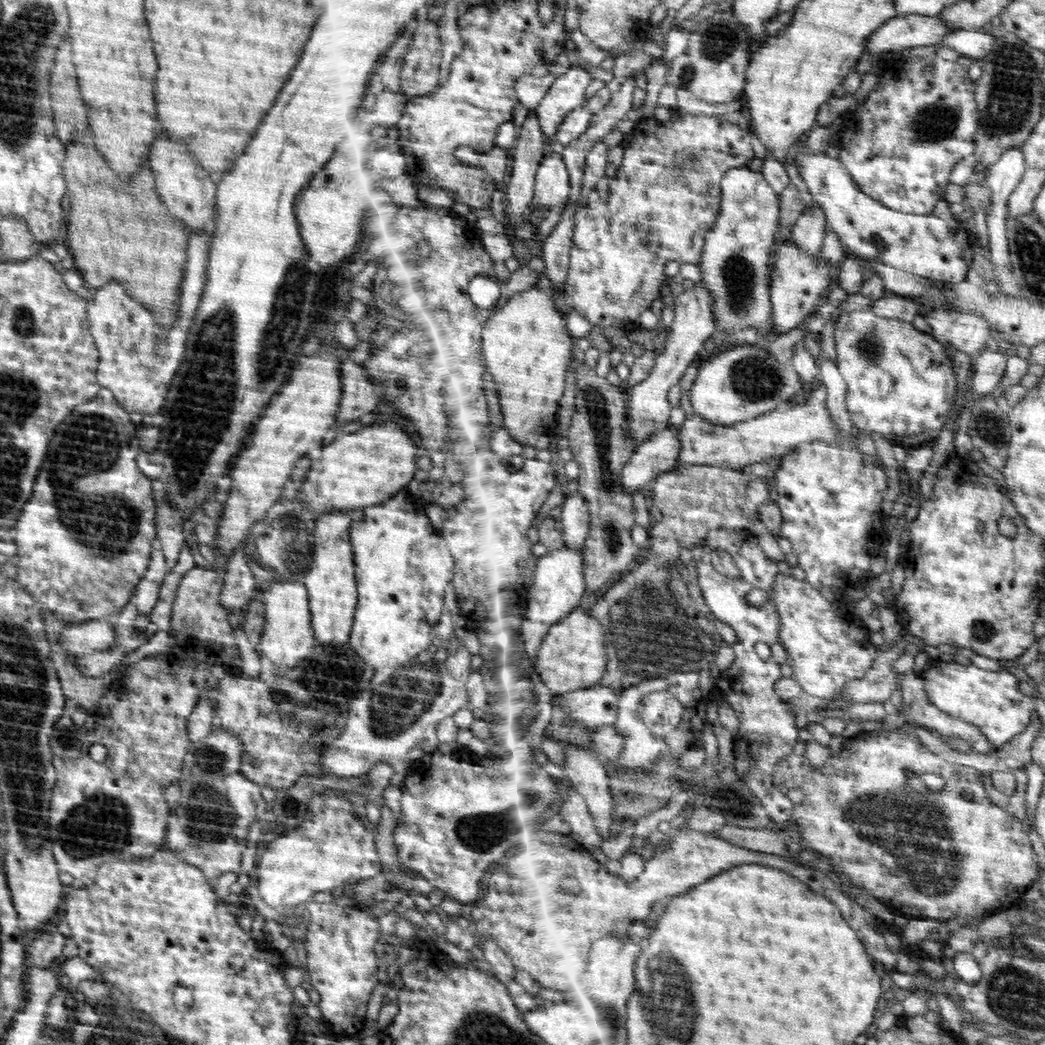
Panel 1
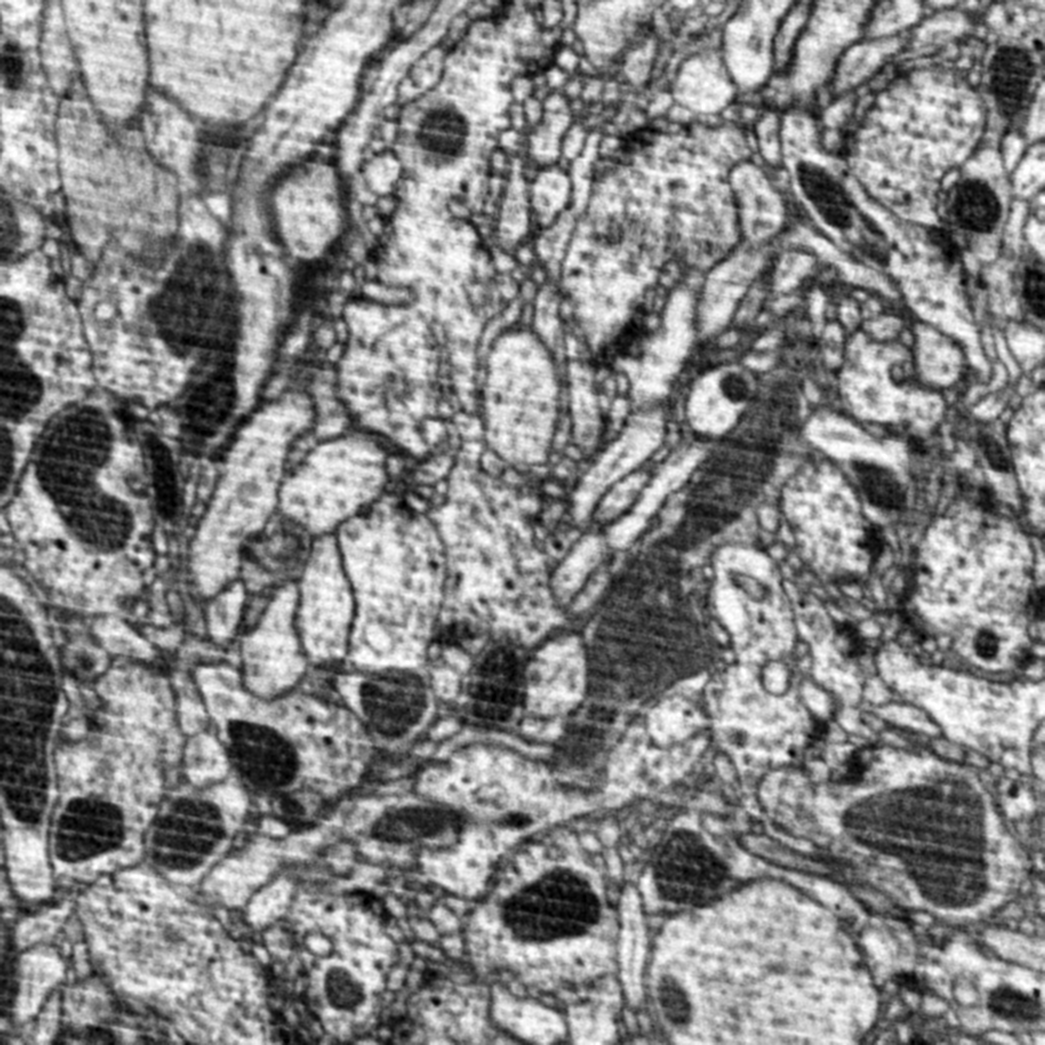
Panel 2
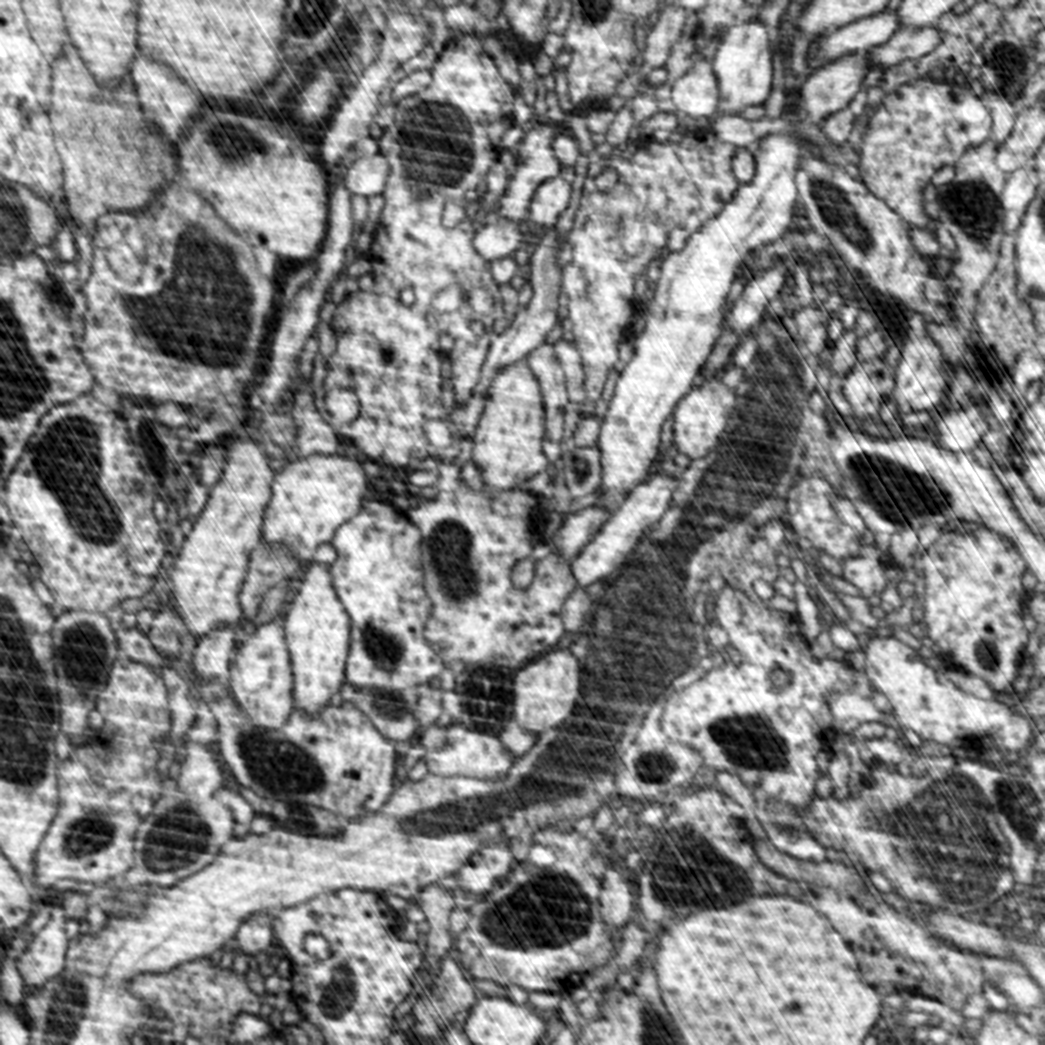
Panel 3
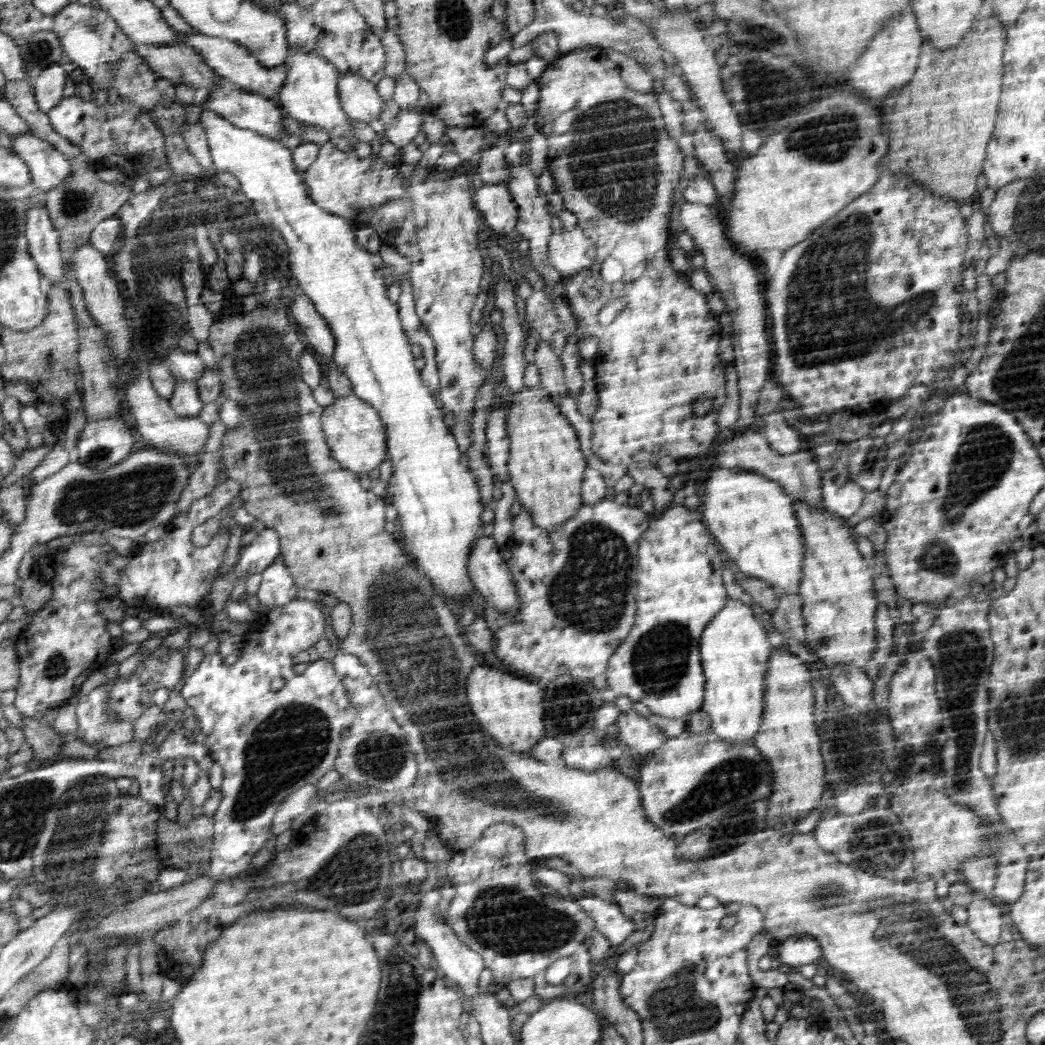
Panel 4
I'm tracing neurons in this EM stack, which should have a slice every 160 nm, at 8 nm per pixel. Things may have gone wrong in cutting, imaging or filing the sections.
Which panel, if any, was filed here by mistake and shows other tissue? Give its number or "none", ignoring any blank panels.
none

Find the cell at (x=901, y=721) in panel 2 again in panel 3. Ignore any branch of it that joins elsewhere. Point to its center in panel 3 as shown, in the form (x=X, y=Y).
(x=850, y=711)

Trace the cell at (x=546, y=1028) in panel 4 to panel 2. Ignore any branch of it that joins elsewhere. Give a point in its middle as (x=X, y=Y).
(x=530, y=1022)

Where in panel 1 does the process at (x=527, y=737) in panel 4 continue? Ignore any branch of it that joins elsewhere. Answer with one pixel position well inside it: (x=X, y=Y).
(x=573, y=658)

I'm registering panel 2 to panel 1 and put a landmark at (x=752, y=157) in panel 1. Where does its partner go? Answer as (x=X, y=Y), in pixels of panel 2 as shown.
(x=753, y=162)

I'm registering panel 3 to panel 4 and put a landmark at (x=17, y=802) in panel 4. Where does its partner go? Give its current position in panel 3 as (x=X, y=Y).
(x=1027, y=802)

